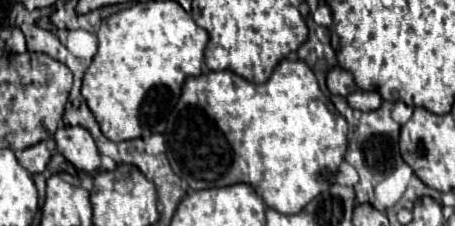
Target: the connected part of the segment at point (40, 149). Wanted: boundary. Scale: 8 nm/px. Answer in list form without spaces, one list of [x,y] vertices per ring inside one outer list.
[[[38,142],[22,152],[18,152],[18,162],[22,168],[26,168],[30,174],[38,174],[46,168],[50,160],[50,150],[46,146],[46,142]]]

